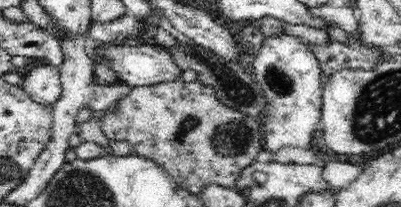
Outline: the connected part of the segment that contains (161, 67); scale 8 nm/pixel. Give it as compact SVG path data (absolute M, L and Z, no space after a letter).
M158 46L110 49L106 53L112 58L122 82L130 86L177 81L184 74L184 69L178 65L171 51Z

